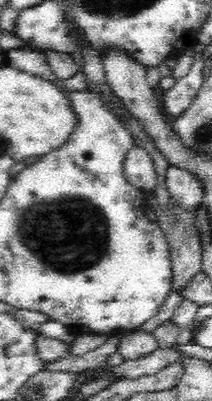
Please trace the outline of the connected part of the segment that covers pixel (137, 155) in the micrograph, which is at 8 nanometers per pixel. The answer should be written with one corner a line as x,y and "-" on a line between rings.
136,145
127,153
124,169
126,179
131,186
151,194
157,178
157,170
151,155
144,146

